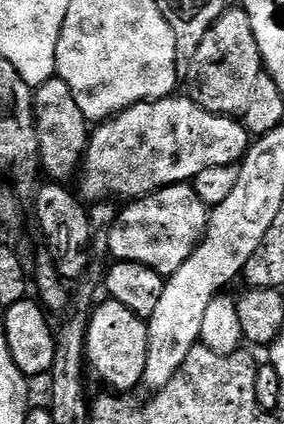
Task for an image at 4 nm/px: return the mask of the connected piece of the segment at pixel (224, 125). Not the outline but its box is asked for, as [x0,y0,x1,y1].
[77,97,252,203]

